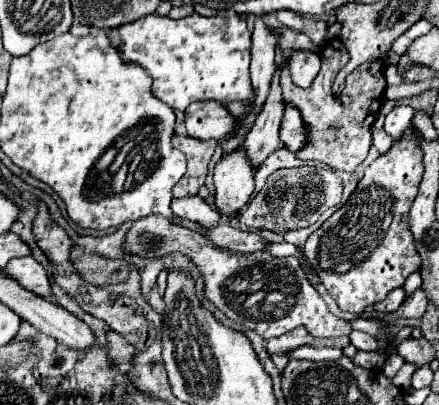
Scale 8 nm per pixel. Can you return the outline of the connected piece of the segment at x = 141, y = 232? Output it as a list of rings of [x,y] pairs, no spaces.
[[[148,215],[132,223],[124,235],[124,253],[160,259],[170,253],[186,255],[204,279],[204,297],[218,307],[230,321],[256,331],[262,339],[280,337],[296,327],[306,327],[312,337],[342,337],[350,335],[352,325],[334,317],[324,299],[306,279],[304,269],[296,257],[272,257],[266,251],[234,253],[212,245],[196,231],[172,225],[166,217]]]

